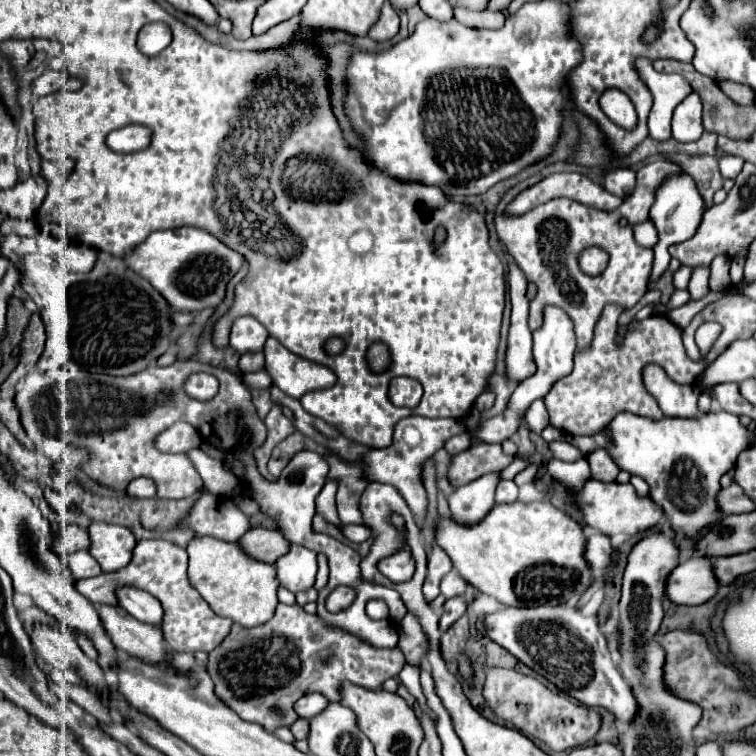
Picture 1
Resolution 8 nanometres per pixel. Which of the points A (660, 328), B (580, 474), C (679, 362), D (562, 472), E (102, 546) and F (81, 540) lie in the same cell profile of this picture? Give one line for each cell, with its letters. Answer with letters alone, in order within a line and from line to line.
A C
B D
E
F

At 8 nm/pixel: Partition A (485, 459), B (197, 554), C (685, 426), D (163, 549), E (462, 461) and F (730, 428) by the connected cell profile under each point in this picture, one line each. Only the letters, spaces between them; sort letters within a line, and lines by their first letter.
A E
B
C F
D

